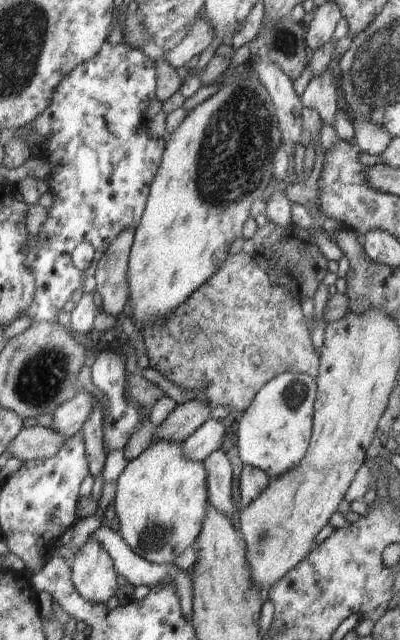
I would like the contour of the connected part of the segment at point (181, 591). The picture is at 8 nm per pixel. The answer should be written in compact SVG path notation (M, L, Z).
M102 525L95 532L89 534L89 538L96 540L106 552L108 556L112 558L114 568L117 574L120 574L128 580L128 583L132 586L148 586L148 588L154 588L154 586L164 586L164 584L172 584L174 586L174 592L176 596L180 598L181 611L183 612L184 618L188 622L192 622L192 578L190 572L184 572L180 568L176 568L174 563L172 564L150 564L147 560L140 558L127 544L124 539L119 535L118 532L112 531L109 525Z

